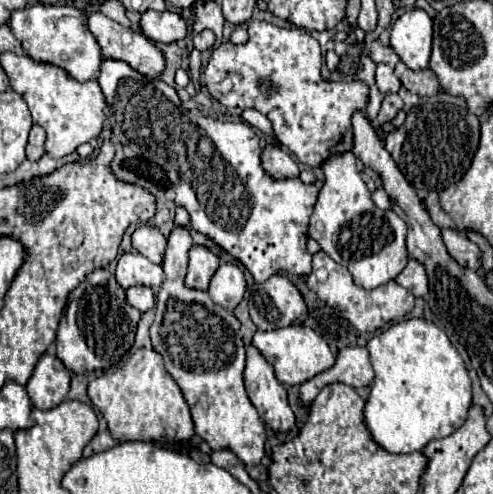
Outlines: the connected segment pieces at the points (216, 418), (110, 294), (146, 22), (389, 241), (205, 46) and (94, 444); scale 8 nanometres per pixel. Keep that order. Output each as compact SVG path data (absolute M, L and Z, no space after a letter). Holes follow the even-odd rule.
M174 226L174 230L168 236L168 248L164 256L164 286L158 292L156 298L156 318L150 328L150 338L152 338L152 348L164 358L164 368L166 372L174 378L174 382L180 386L190 412L194 420L196 434L210 444L212 450L230 450L234 452L246 466L256 466L266 454L266 428L264 422L260 420L256 408L252 406L246 390L244 390L244 362L246 362L246 346L240 336L240 322L238 318L230 312L224 310L222 306L214 304L204 290L192 290L186 288L184 276L186 276L186 266L188 266L188 250L192 248L192 238L190 230L182 226Z
M94 270L94 274L68 296L56 334L56 356L74 374L86 374L86 368L88 372L108 370L132 348L140 316L142 314L126 302L126 292L114 274L110 270Z
M146 10L138 24L142 34L152 42L178 42L186 36L186 22L176 12Z
M352 152L330 156L330 160L322 164L322 170L326 180L310 216L310 236L332 260L336 260L338 264L346 264L354 278L354 284L366 290L374 290L394 280L408 264L406 222L394 210L376 208L360 172L356 170L356 158ZM342 228L350 228L352 232L352 240L346 246L346 262L344 248L338 244Z
M202 30L200 34L194 36L194 48L200 50L200 52L210 50L214 46L214 40L216 40L216 36L214 36L212 30Z
M106 430L106 432L98 432L98 434L90 440L90 444L86 446L84 456L92 456L94 452L104 452L106 448L112 448L114 444L116 444L116 440L110 436L108 430Z

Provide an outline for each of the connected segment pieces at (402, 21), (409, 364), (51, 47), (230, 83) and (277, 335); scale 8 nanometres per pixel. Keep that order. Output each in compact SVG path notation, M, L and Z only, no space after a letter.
M408 10L392 24L390 46L410 70L428 68L432 48L432 18L420 10Z
M424 318L392 324L368 342L376 378L364 408L364 422L384 450L408 454L422 450L430 440L452 434L466 422L472 404L472 380L466 364L446 332Z
M34 4L22 10L16 10L10 18L10 30L20 40L26 56L34 62L54 64L66 70L74 80L94 80L98 76L98 68L102 62L98 42L94 34L88 30L86 16L72 6L54 6L54 4Z
M250 20L248 22L248 42L246 44L220 44L202 72L204 86L208 92L226 108L254 108L268 116L274 126L276 138L284 148L288 148L302 164L320 166L332 148L342 142L346 130L352 134L352 114L354 110L364 110L368 102L368 86L364 82L326 82L320 76L320 44L308 32L300 28L278 28L268 22Z
M288 326L272 332L258 330L252 336L252 346L266 358L266 362L274 368L276 378L282 384L302 384L316 374L328 370L334 364L334 355L330 352L327 342L324 342L312 328L308 326Z

